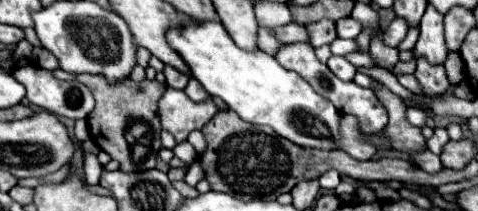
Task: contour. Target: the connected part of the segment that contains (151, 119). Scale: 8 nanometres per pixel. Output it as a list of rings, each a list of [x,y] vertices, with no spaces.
[[[77,75],[77,81],[87,85],[95,97],[95,109],[87,117],[91,139],[105,153],[109,153],[111,159],[119,161],[119,169],[125,173],[153,169],[157,153],[161,149],[161,123],[157,117],[157,101],[161,99],[165,85],[149,79],[141,83],[127,79],[121,85],[111,85],[105,77],[97,75]]]

